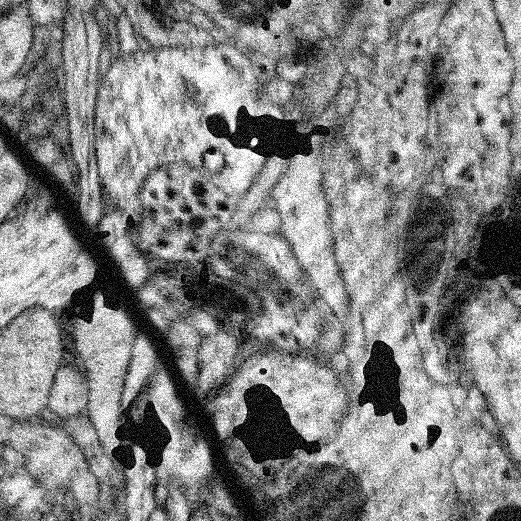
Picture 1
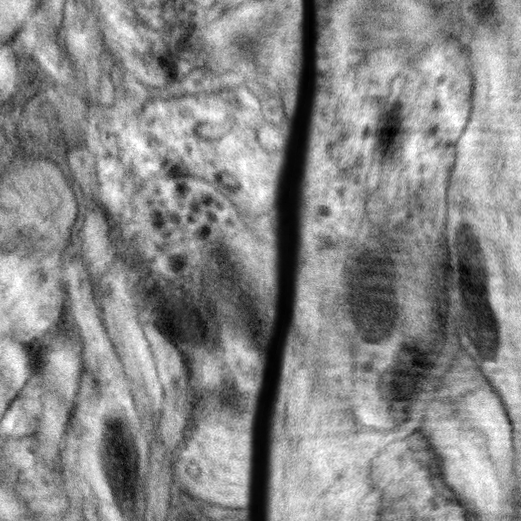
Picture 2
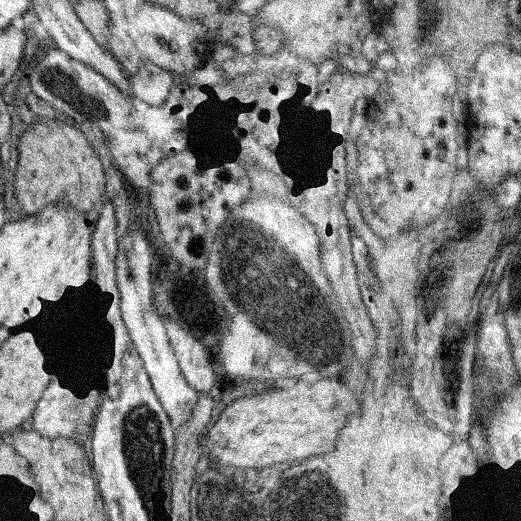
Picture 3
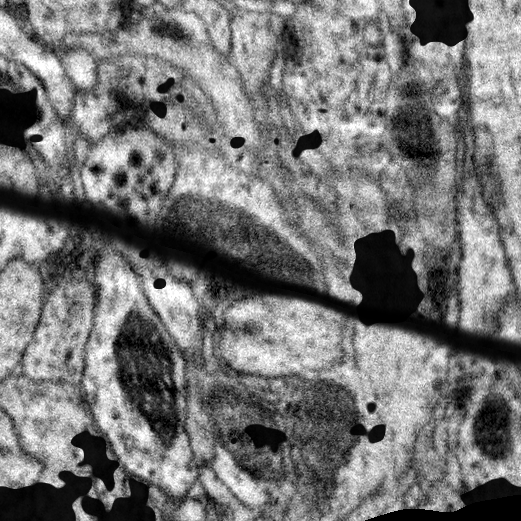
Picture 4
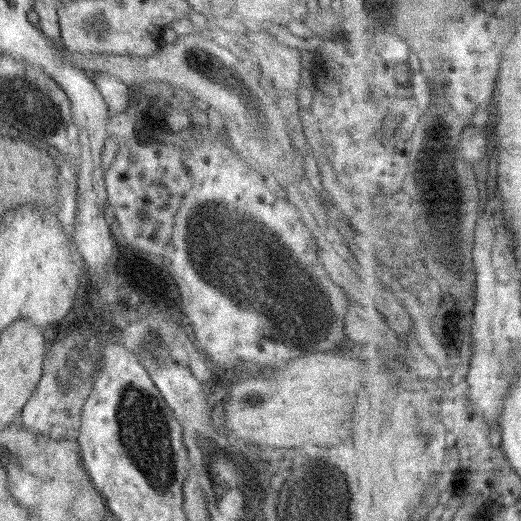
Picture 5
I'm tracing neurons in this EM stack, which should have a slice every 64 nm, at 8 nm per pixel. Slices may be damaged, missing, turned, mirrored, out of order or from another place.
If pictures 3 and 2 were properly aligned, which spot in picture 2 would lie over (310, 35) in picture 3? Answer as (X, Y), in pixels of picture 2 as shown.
(267, 47)

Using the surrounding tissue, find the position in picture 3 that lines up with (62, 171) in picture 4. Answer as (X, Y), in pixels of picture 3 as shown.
(127, 169)

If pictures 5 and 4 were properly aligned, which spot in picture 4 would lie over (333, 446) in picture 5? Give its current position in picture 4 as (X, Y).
(335, 369)

